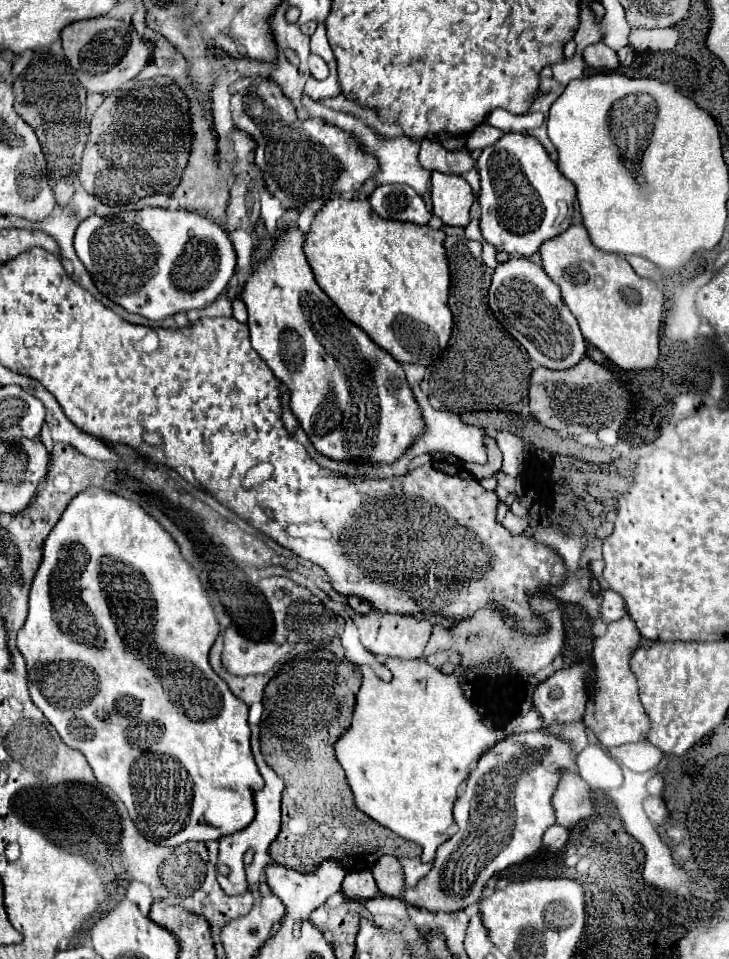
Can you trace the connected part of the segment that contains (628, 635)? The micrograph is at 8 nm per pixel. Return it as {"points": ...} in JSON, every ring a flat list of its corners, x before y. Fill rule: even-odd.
{"points":[[624,616,616,622,610,622,607,632,596,638,593,643,592,657,596,664,596,684,594,684,593,694,589,696,586,703,584,722,598,738,600,746,602,746,602,740,644,740,646,738,648,716,644,716,644,708,638,700,638,686,636,686,634,674,630,672,630,666,628,666,628,660,636,648,638,648,638,628,628,616]]}

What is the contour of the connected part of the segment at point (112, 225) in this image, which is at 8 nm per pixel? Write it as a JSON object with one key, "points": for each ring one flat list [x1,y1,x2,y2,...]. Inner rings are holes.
{"points":[[140,208,130,212,120,212,114,216,88,216,80,222,74,248,80,256,82,264,92,274,96,288,126,308,128,312,142,314,150,320,164,320,166,316,174,316,176,312,198,310,212,304,228,286,236,270,236,250,230,242,228,230,218,222,212,222,198,212,188,212,184,208]]}

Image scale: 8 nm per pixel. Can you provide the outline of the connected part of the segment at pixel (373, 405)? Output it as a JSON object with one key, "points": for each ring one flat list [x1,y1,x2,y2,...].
{"points":[[298,226,286,228,274,238,268,258,258,260,244,284,242,300,248,308,252,348,270,366,274,376,290,388,292,412,320,454,334,460,390,464,402,456,414,436,422,432,420,408,408,386,402,364,374,344,362,328,352,324,316,284,302,244,302,230]]}

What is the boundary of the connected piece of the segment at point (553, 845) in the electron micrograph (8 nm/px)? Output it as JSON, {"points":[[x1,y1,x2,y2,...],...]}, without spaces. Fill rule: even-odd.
{"points":[[554,824,552,828,548,828,544,832,542,840,544,840,544,848,548,852,558,852,566,844,566,840,568,840,568,830,562,828,562,826,558,826,558,824]]}

